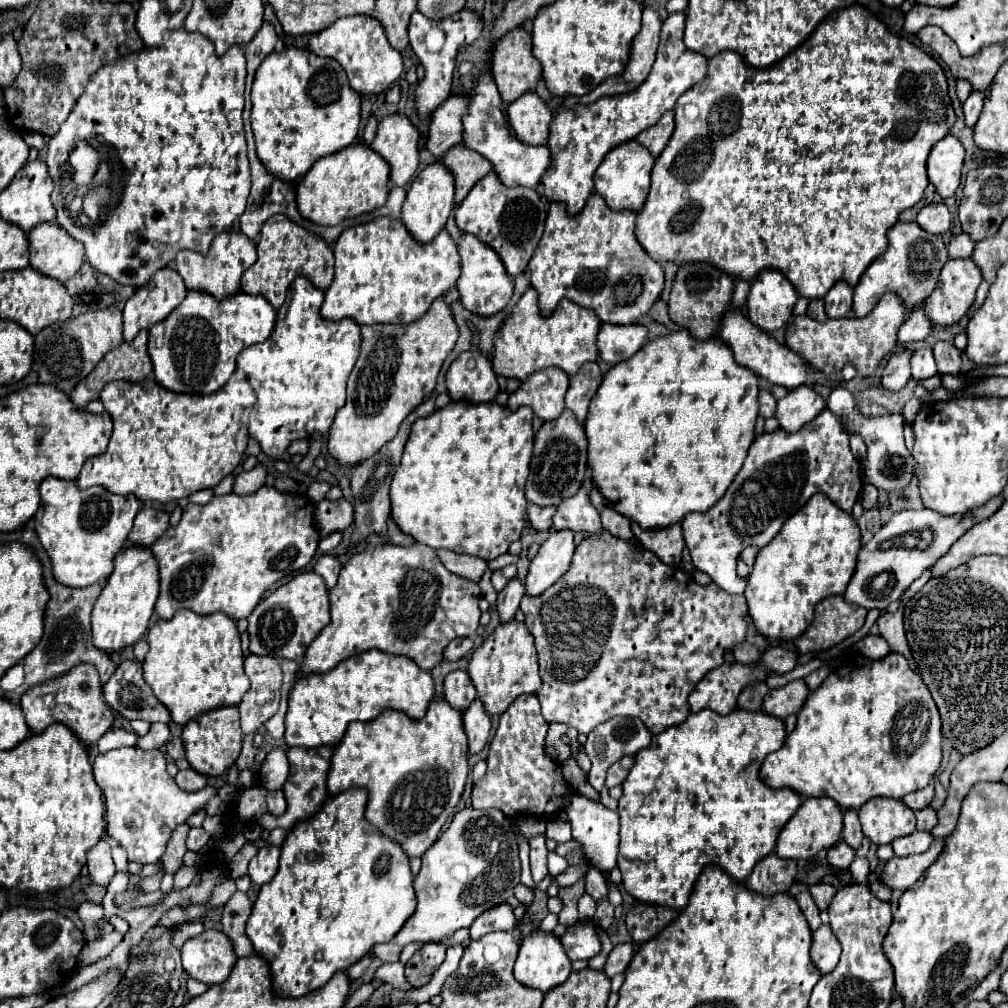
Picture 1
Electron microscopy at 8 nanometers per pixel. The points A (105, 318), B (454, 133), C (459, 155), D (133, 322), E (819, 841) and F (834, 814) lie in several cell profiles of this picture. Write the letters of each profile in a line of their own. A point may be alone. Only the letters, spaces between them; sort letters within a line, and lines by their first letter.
A
B
C
D
E F

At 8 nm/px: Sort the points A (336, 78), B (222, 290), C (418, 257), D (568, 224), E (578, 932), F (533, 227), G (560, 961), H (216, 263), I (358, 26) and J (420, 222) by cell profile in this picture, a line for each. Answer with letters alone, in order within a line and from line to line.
A
B H
C
D
E
F
G
I
J

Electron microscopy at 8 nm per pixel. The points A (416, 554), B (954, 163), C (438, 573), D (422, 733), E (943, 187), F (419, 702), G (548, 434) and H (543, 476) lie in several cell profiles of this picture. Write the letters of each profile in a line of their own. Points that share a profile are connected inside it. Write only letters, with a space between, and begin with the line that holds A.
A C
B E
D
F
G H

